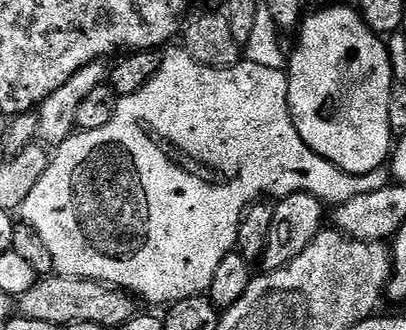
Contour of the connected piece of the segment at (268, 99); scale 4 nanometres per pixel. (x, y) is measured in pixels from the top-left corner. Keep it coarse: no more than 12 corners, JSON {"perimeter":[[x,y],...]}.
{"perimeter":[[167,51],[22,215],[55,269],[211,291],[265,196],[389,185],[302,140],[289,75]]}

